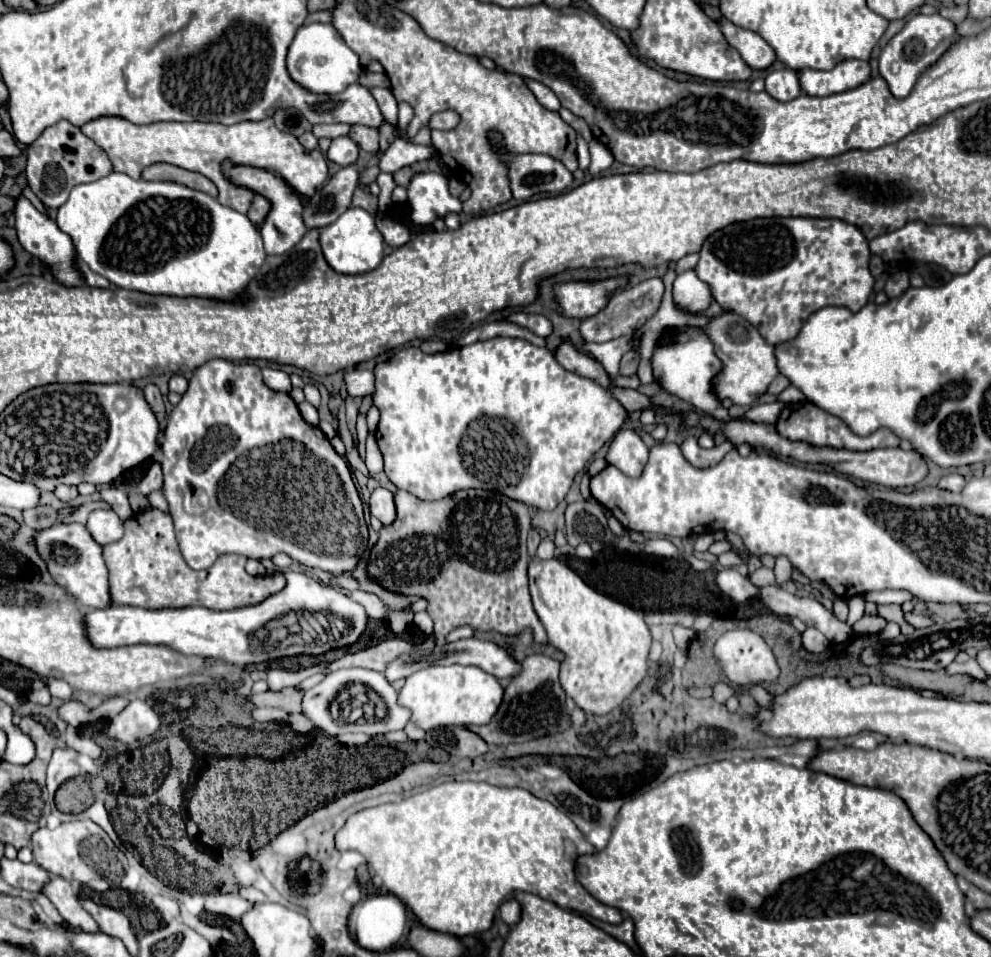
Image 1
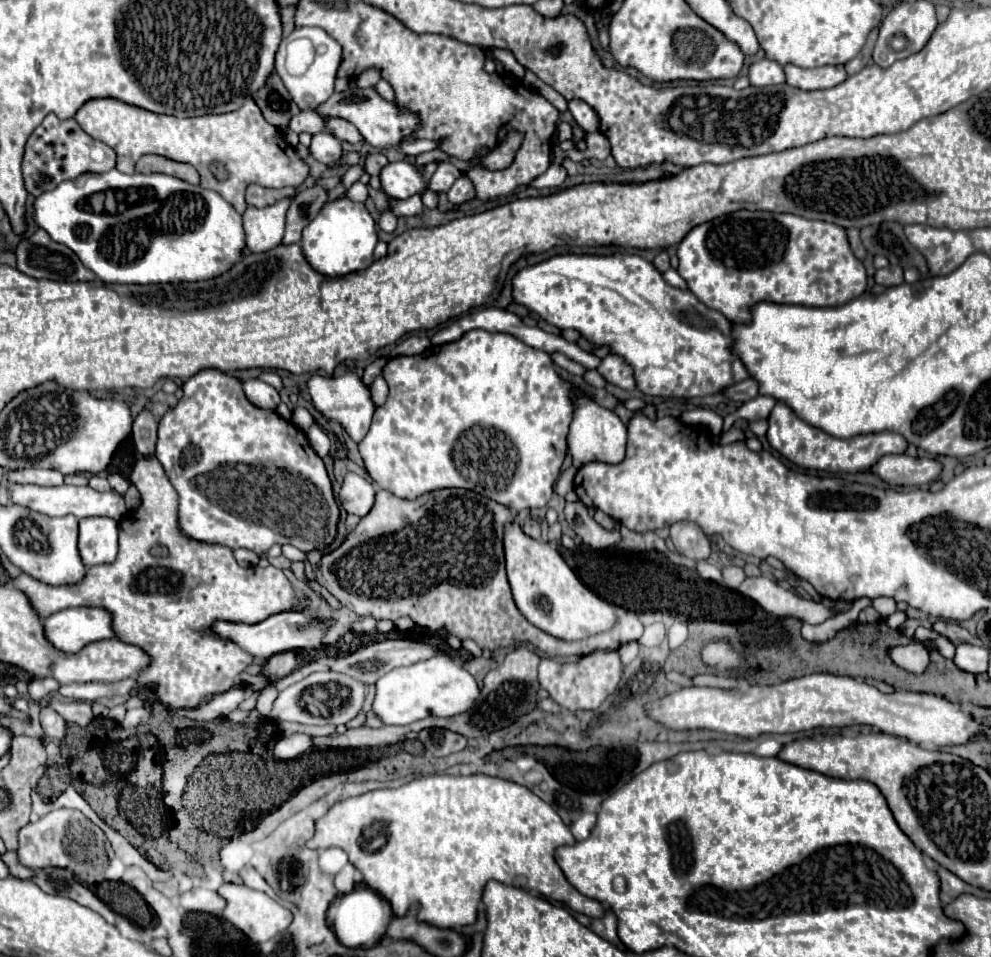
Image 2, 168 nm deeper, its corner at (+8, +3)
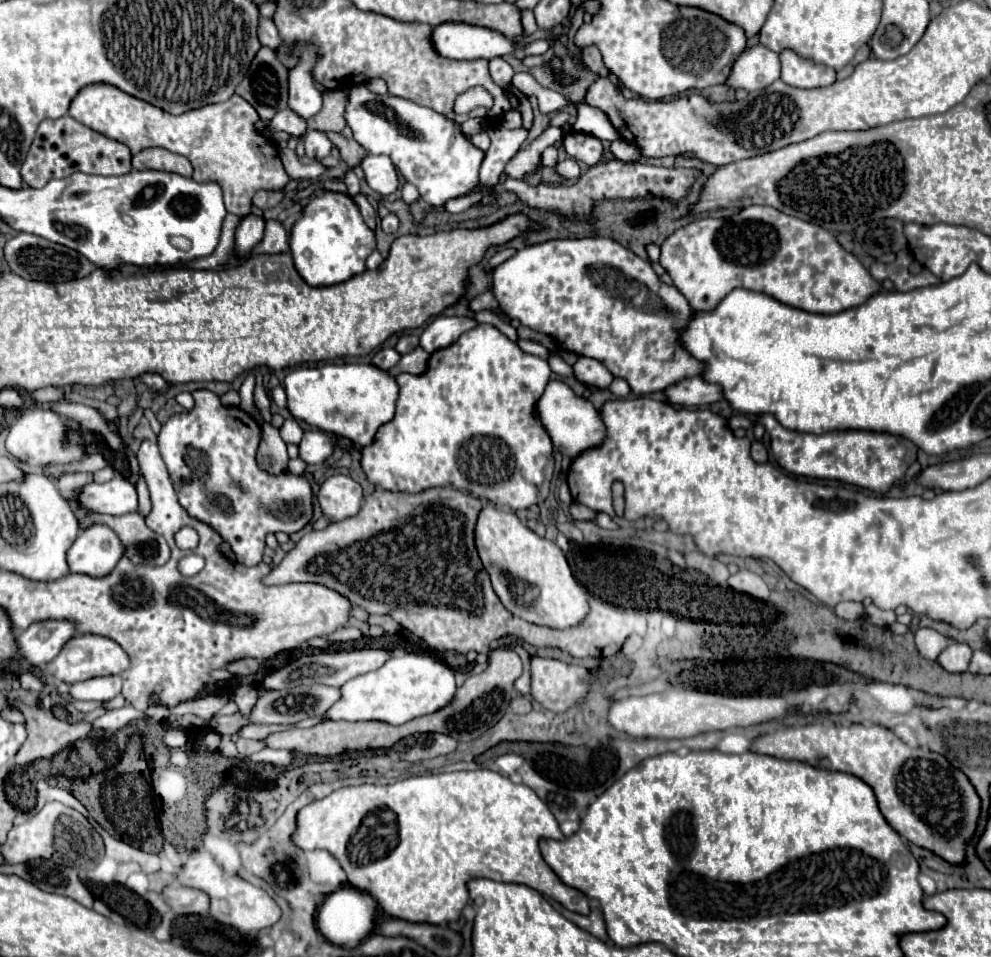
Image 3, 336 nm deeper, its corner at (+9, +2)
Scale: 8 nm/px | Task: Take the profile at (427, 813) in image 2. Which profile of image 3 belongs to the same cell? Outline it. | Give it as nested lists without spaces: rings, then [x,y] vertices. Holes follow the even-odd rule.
[[[478,769],[414,775],[392,785],[356,785],[336,789],[328,797],[316,799],[298,811],[292,843],[302,851],[326,849],[340,863],[350,885],[368,891],[386,915],[408,919],[412,923],[442,925],[456,921],[468,903],[466,883],[474,877],[522,883],[558,901],[568,911],[588,915],[590,909],[586,895],[564,885],[542,859],[538,849],[542,837],[564,839],[558,821],[540,797],[530,787],[512,783],[506,775]]]

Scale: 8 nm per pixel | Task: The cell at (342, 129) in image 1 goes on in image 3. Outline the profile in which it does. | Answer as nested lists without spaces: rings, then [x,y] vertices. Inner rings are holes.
[[[284,109],[284,111],[278,111],[268,121],[268,129],[270,129],[268,139],[272,137],[272,133],[278,133],[278,131],[286,131],[290,135],[304,135],[306,133],[306,121],[302,117],[298,117],[294,111]]]

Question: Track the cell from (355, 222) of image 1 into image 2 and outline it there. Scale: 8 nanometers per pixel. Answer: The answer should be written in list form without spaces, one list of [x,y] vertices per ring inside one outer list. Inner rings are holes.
[[[343,196],[333,202],[327,202],[319,216],[303,230],[301,246],[307,262],[317,272],[327,276],[345,276],[349,272],[357,272],[373,264],[373,250],[377,240],[377,226],[367,208]]]

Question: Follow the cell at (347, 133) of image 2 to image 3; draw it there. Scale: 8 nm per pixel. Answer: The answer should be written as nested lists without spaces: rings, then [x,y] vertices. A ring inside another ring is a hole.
[[[324,91],[324,105],[322,109],[308,119],[308,129],[316,131],[336,131],[340,133],[346,125],[344,119],[344,107],[346,107],[346,97],[342,91]]]

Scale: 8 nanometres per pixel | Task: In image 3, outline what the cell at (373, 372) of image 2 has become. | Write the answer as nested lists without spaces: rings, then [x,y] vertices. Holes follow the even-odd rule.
[[[380,349],[380,351],[372,357],[372,363],[388,371],[390,367],[394,367],[394,365],[398,363],[398,359],[400,359],[400,355],[398,355],[394,349]]]

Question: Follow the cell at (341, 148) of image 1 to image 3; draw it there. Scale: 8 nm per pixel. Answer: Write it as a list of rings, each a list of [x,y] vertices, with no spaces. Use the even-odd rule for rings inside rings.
[[[306,131],[304,147],[306,147],[306,157],[322,159],[322,157],[326,157],[330,153],[332,141],[322,131]]]

